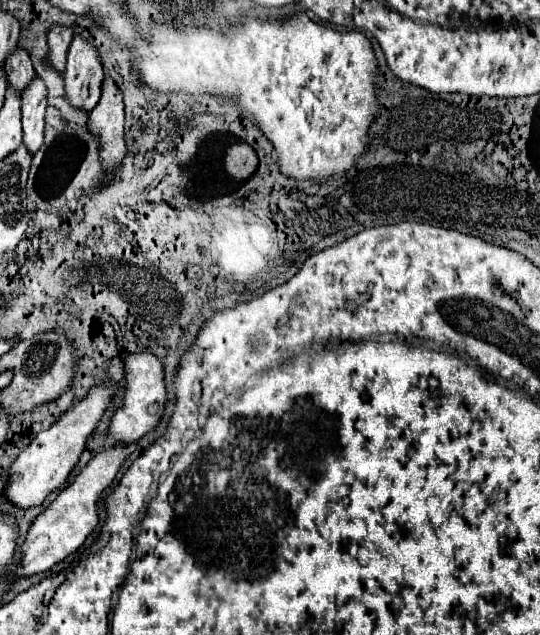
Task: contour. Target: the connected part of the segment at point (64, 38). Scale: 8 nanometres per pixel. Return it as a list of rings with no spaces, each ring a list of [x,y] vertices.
[[[52,26],[52,30],[48,32],[50,62],[52,62],[52,66],[56,66],[58,72],[64,72],[66,52],[68,52],[72,38],[74,38],[74,32],[72,32],[72,28],[66,28],[66,26]]]

